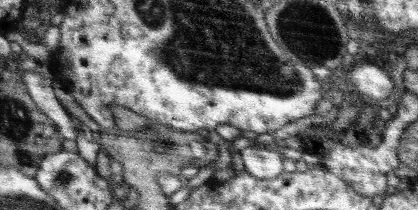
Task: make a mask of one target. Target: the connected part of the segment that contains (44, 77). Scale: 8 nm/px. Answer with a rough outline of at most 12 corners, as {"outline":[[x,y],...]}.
{"outline":[[47,61],[21,75],[40,110],[65,140],[77,140],[77,120],[56,99]]}

